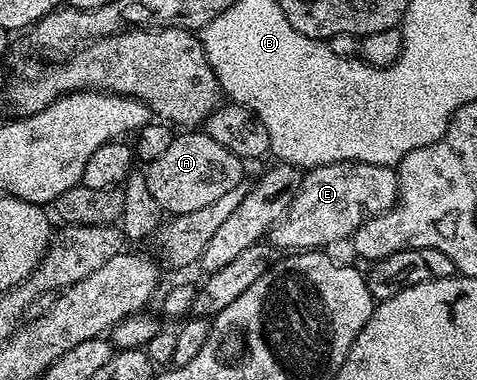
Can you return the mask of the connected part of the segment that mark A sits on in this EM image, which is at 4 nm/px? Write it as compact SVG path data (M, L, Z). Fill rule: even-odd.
M197 129L174 134L171 145L155 161L147 165L145 180L147 189L151 189L155 201L159 201L162 212L170 216L183 213L195 213L211 201L219 201L223 193L231 193L238 187L245 176L246 164L231 149L223 149L219 141Z

